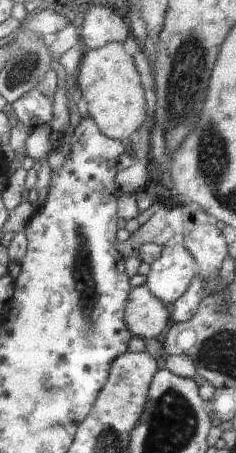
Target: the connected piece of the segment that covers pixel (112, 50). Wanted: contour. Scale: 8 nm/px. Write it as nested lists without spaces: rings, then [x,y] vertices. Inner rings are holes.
[[[112,43],[104,48],[100,48],[100,50],[89,50],[84,54],[80,60],[76,85],[79,86],[78,88],[85,97],[88,113],[94,118],[104,134],[112,139],[127,143],[130,136],[142,128],[144,120],[148,120],[148,105],[146,104],[148,96],[144,96],[143,80],[136,66],[135,57],[127,51],[125,44]]]

